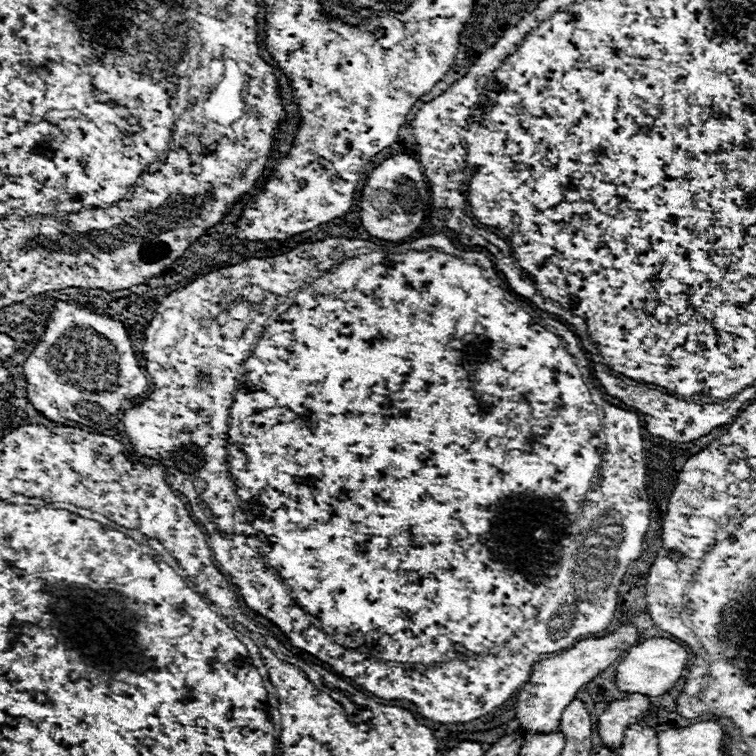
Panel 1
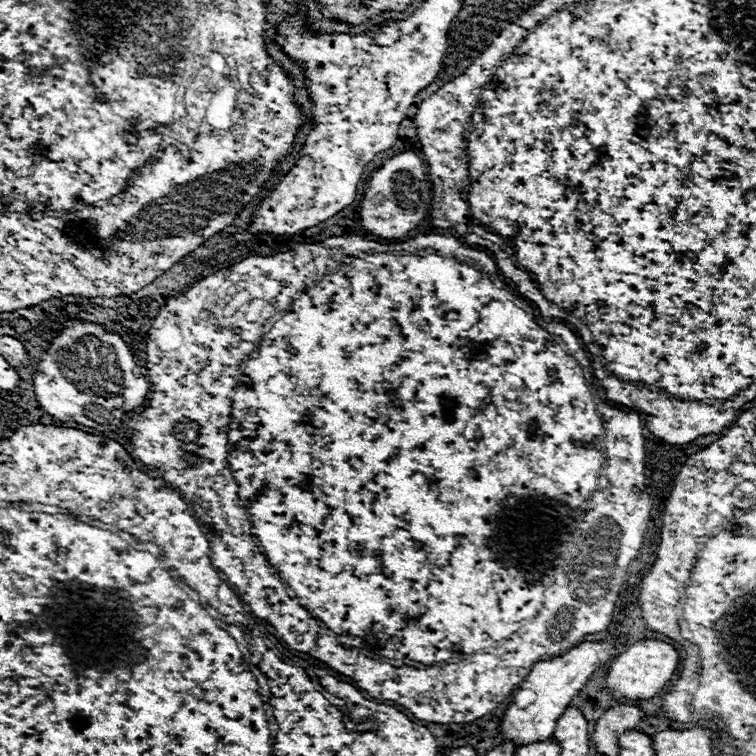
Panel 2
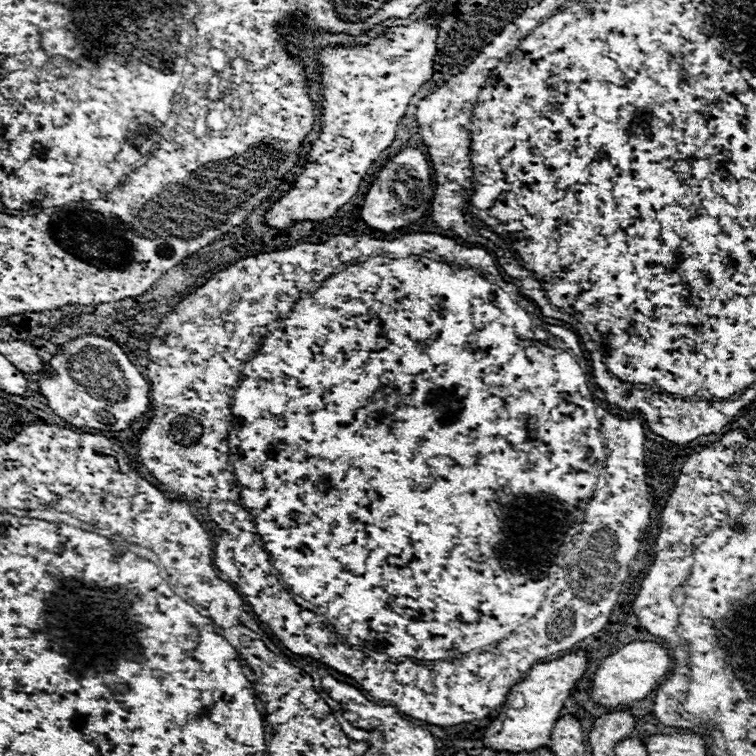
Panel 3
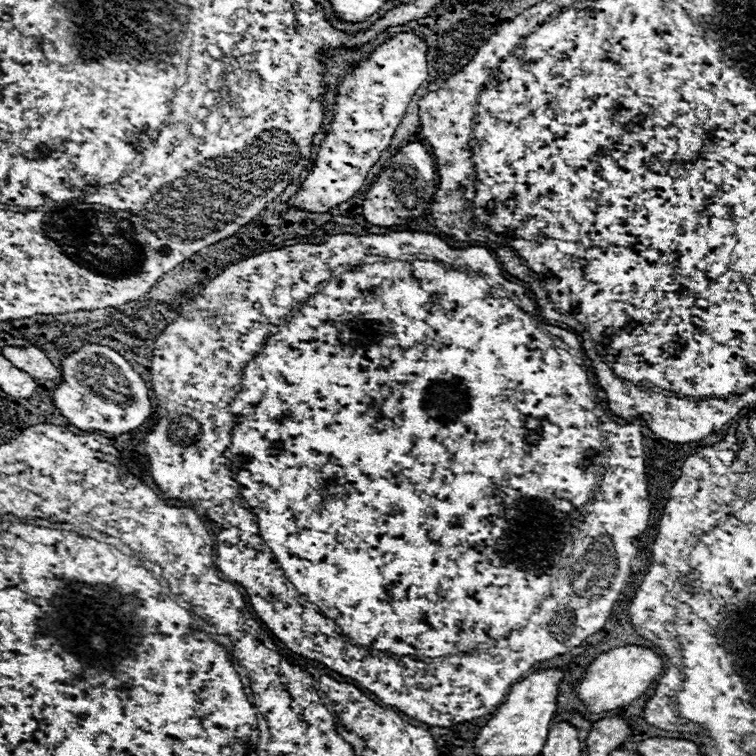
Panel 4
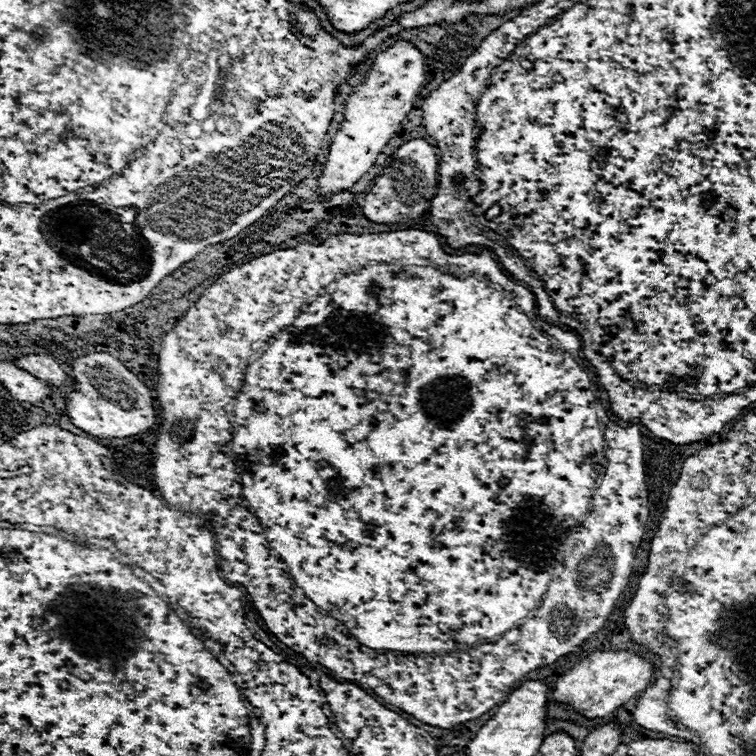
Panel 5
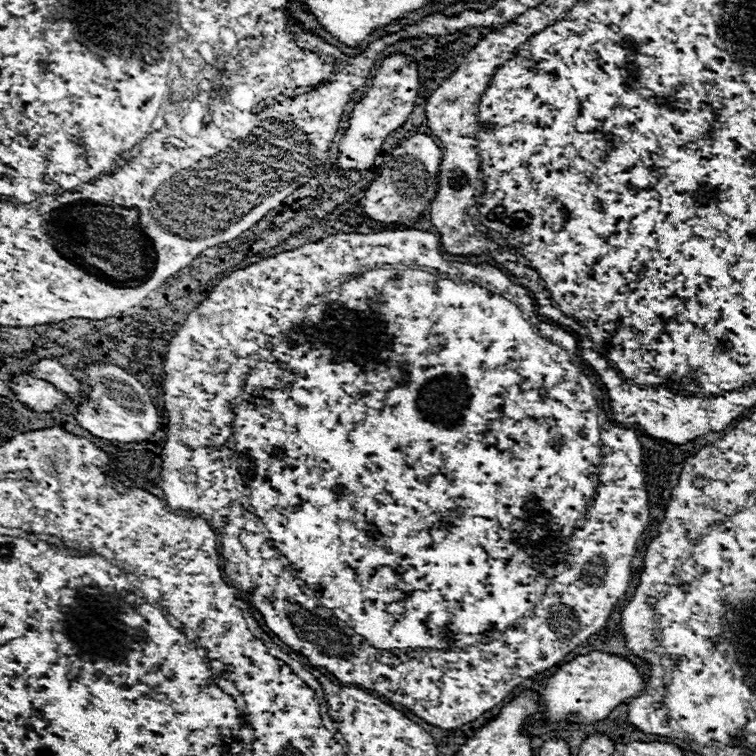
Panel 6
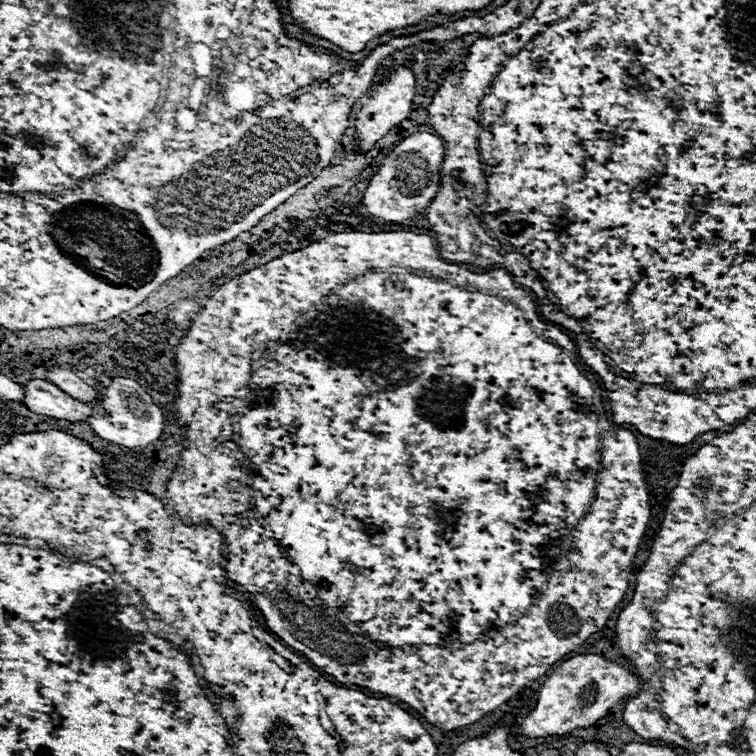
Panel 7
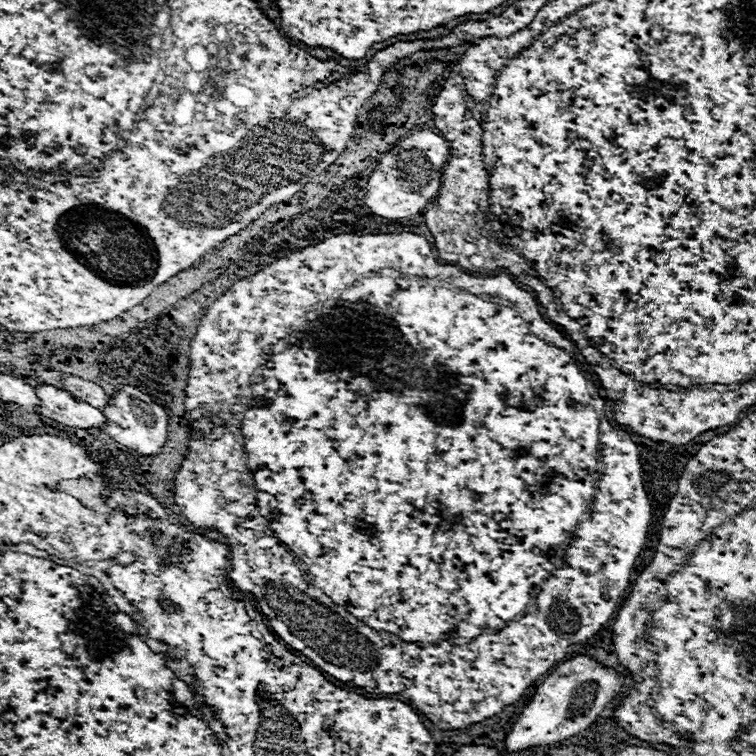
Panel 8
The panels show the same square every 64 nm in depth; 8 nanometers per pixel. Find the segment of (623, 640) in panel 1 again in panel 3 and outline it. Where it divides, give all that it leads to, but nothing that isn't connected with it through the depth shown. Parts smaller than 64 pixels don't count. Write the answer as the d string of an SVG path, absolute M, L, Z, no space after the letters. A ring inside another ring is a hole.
M578 650L572 652L560 660L548 662L548 664L536 664L528 676L512 686L510 696L516 694L524 694L526 704L522 708L512 708L512 700L508 700L502 708L500 714L488 724L484 736L482 736L482 744L484 748L496 750L496 752L510 752L510 754L518 754L518 752L534 752L540 746L546 746L552 734L552 728L556 724L556 720L560 718L560 710L564 708L566 698L570 696L570 690L576 686L576 680L582 678L584 670L588 668L588 654Z

